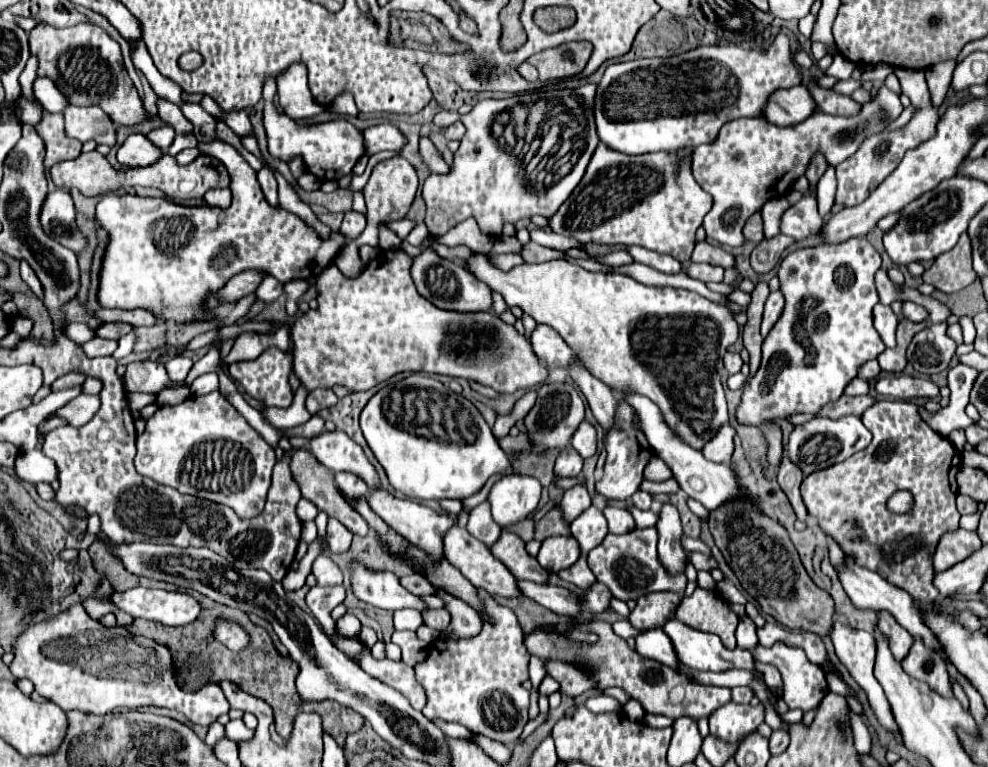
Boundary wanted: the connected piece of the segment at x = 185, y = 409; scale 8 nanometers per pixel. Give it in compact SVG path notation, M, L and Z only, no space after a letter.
M220 391L208 395L190 395L186 401L174 407L160 407L146 421L144 433L136 437L136 447L138 453L134 457L134 467L142 477L150 477L156 483L174 487L180 493L228 505L240 517L256 517L264 509L272 467L276 463L274 449L248 425L248 421L228 403Z

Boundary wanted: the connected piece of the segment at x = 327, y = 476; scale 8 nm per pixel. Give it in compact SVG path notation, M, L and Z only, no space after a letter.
M304 447L296 449L296 455L292 455L292 461L290 461L290 467L292 467L292 473L294 473L294 479L298 481L300 489L302 489L302 497L310 499L320 511L326 511L330 517L336 517L340 523L344 523L352 533L356 535L362 535L366 537L370 527L368 523L364 523L364 517L352 507L348 505L348 501L342 497L342 493L338 491L338 487L334 485L334 473L324 469L322 463L318 463L318 459Z

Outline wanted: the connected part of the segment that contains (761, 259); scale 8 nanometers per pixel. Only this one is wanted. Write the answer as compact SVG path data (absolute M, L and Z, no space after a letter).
M776 235L774 239L770 241L762 241L754 251L752 251L752 269L756 273L766 273L770 271L772 267L776 267L776 263L780 261L780 255L786 247L790 247L794 243L792 237L786 237L786 235Z

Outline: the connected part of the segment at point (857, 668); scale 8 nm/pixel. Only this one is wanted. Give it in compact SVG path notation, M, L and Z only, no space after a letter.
M834 623L830 637L832 637L832 643L834 643L834 649L836 649L836 655L838 655L840 663L848 669L848 673L852 675L852 679L854 679L854 681L864 689L864 693L868 695L870 709L874 711L874 715L876 715L876 719L880 721L880 725L882 725L886 731L890 731L890 733L896 737L898 743L902 743L904 739L902 739L902 735L900 735L900 727L896 727L896 719L894 719L890 707L888 707L888 701L886 701L886 697L884 697L884 691L882 691L880 683L878 683L876 677L874 677L874 663L876 663L876 639L874 639L874 635L872 635L872 633L866 633L866 631L858 631L858 629L848 629L848 627L840 625L840 623Z

